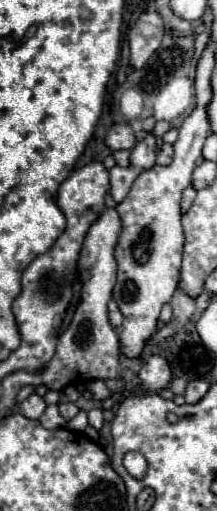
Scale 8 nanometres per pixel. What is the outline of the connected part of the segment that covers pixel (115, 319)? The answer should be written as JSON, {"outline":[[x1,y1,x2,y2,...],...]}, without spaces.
{"outline":[[114,300,108,304,108,320,110,320,110,324,112,324,114,330,120,330,120,324,122,324,122,312,118,310,118,306,116,306]]}

